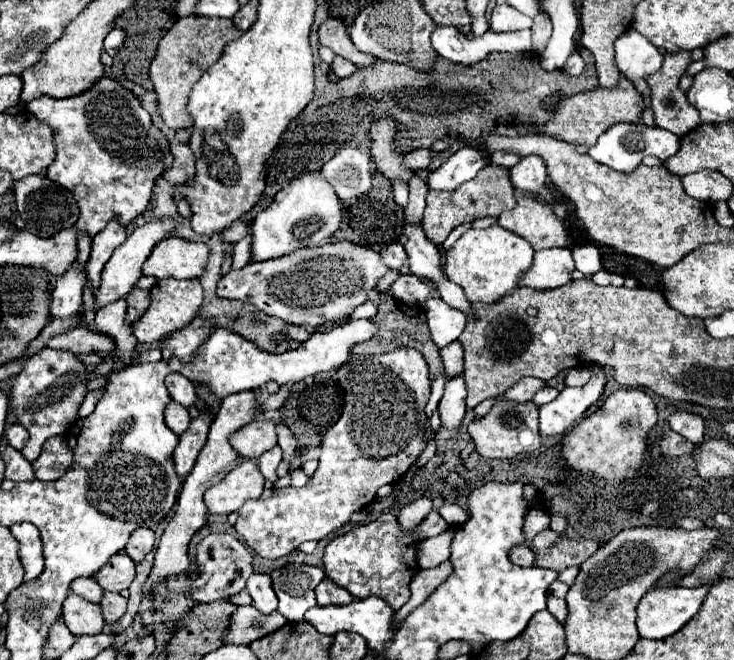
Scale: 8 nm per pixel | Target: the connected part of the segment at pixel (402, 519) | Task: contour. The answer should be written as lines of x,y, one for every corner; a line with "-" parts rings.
422,496
401,509
401,513
397,517
399,525
403,529
411,529
411,521
421,521
421,517
427,517
429,511
431,511
431,499

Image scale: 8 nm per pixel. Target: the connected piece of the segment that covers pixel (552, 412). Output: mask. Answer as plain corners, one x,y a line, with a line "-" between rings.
599,365
593,367
593,379
585,387
565,387
557,399
539,409
539,429
543,435
565,433
575,427
587,407
591,407
603,393
605,375

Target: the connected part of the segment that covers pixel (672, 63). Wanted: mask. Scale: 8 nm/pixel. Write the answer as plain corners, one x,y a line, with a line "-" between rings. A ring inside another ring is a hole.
667,51
663,67
653,77
647,77
647,83
651,89
651,107
655,111
655,125
661,129
667,129
679,137
683,137
685,133
689,133
691,129
695,129
701,123
699,111
687,103
687,91
679,89
679,79
687,71
691,61
693,61
691,51
679,51
677,55
669,55
669,51

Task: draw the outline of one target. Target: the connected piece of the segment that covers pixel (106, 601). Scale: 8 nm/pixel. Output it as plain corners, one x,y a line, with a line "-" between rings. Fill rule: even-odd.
105,593
103,601
101,601
101,613
105,623
113,625
117,623
127,611
127,599
121,597
119,593

